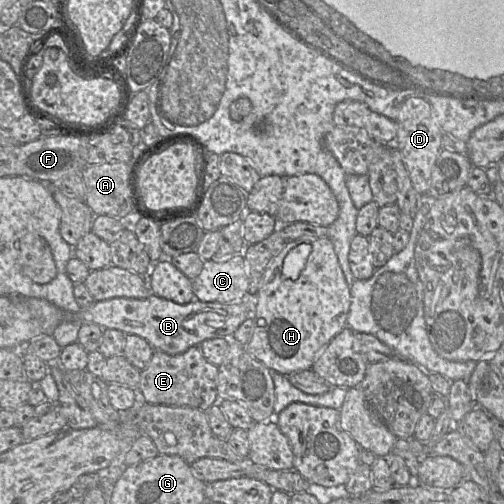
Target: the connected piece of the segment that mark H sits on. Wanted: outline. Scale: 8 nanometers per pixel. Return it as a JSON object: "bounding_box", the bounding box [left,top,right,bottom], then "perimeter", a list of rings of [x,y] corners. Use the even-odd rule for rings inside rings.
{"bounding_box":[246,237,350,375],"perimeter":[[[302,237],[287,241],[268,265],[262,287],[256,295],[248,295],[248,301],[251,301],[250,318],[254,320],[253,335],[246,345],[248,353],[271,372],[282,375],[311,369],[320,352],[347,327],[350,309],[349,286],[331,240],[328,237]]]}

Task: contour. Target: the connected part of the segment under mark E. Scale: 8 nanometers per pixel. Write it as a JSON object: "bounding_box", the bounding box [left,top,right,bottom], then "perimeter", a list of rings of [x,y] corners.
{"bounding_box":[138,346,219,412],"perimeter":[[[199,346],[176,355],[155,350],[148,366],[140,371],[138,396],[141,402],[149,404],[191,407],[206,412],[219,401],[217,377],[218,367],[206,360]]]}

